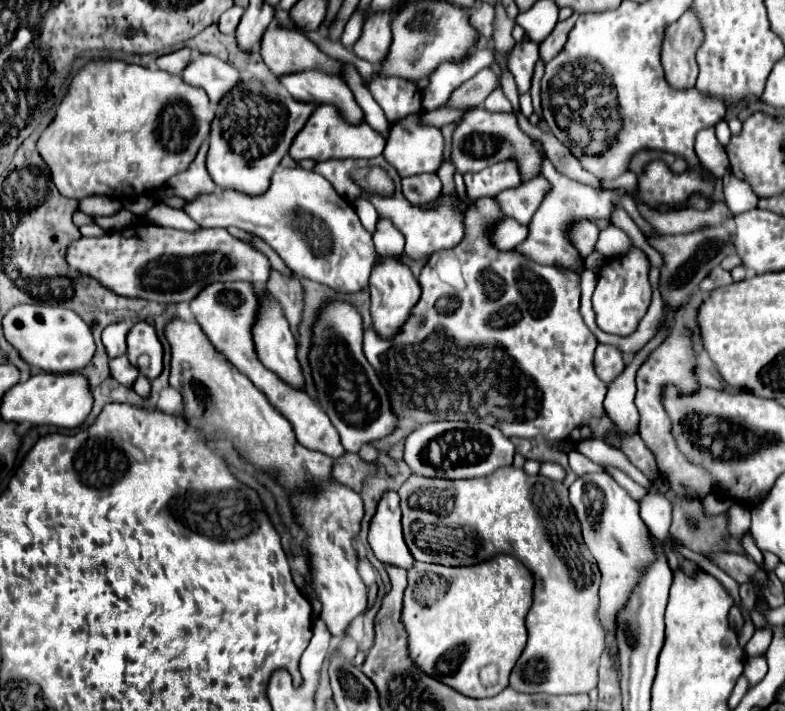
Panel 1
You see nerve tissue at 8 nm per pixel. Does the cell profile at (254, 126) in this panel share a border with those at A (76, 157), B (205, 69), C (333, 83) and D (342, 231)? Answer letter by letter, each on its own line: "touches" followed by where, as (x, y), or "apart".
A: touches (211, 122)
B: touches (227, 91)
C: touches (300, 100)
D: touches (247, 193)

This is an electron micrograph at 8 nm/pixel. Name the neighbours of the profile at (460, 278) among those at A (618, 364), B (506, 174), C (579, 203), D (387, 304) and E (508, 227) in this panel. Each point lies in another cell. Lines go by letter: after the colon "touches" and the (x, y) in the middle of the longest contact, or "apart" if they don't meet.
A: touches (595, 369)
B: touches (484, 196)
C: touches (545, 264)
D: touches (405, 319)
E: touches (492, 240)

